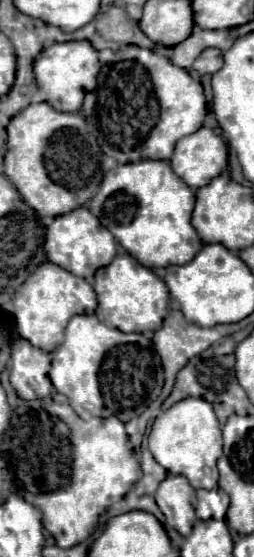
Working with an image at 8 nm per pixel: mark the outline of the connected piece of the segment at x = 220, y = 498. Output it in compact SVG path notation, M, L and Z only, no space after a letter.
M198 489L196 497L198 497L196 515L200 519L224 519L230 498L222 489L212 489L212 491Z

